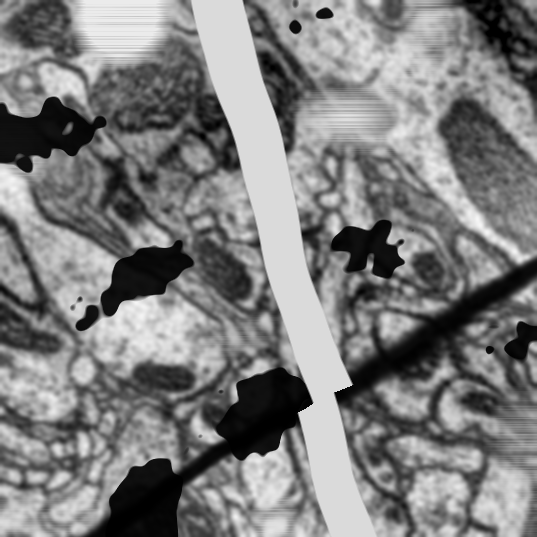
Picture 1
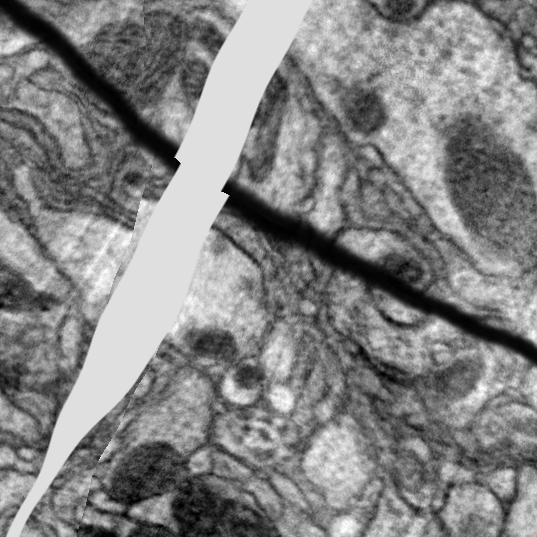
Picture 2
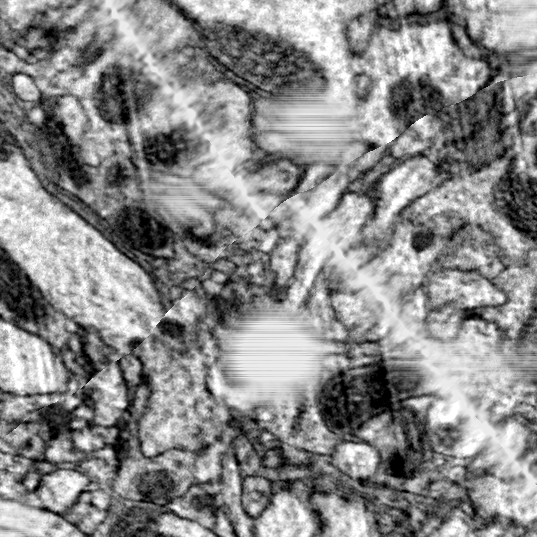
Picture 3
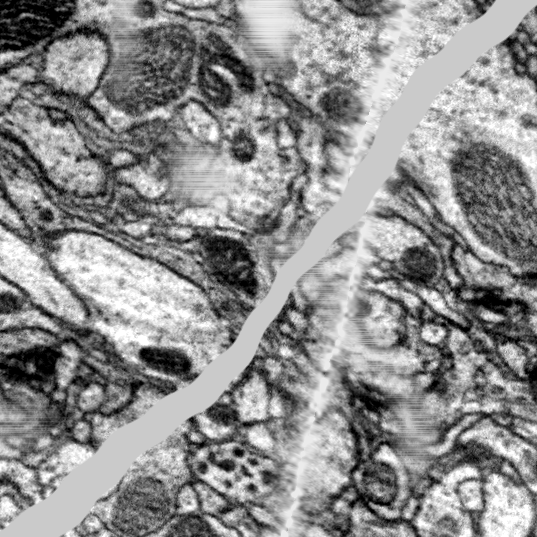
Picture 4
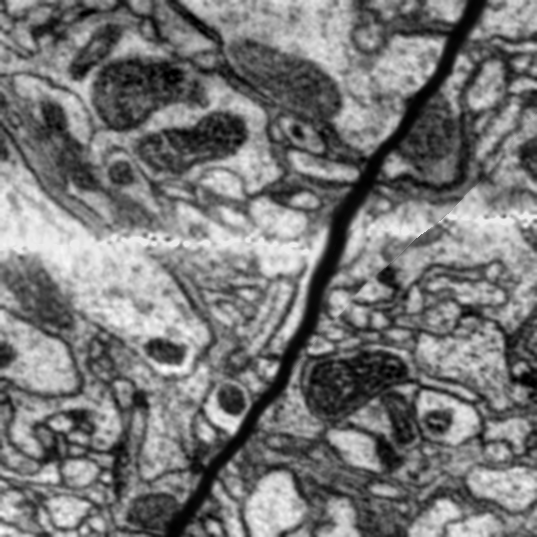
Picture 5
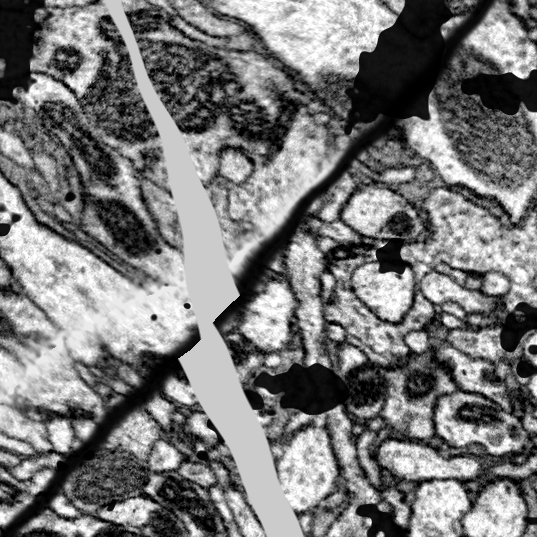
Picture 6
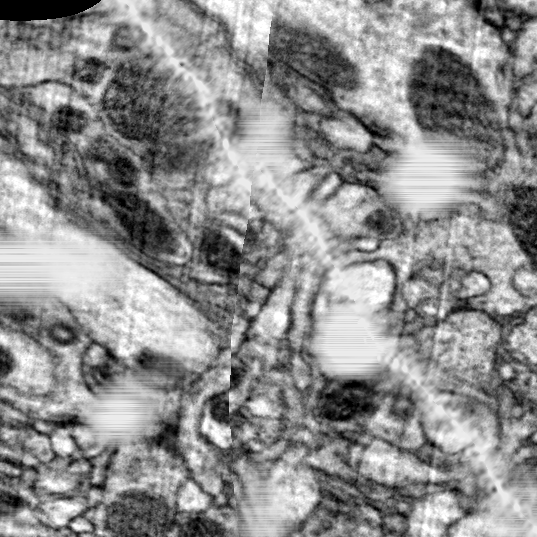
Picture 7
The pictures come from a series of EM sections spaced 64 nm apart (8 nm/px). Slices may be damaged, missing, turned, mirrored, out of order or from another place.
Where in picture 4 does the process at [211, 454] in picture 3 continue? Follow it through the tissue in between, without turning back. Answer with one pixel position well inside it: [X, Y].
[188, 504]

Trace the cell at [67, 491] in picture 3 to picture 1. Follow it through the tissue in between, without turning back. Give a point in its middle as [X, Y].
[65, 512]

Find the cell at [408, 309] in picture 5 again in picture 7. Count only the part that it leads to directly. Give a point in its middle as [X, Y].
[414, 290]

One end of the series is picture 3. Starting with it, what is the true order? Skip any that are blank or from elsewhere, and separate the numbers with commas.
3, 5, 7, 6, 1, 2, 4

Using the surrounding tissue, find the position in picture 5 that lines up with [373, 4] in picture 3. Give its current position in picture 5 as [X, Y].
[383, 15]

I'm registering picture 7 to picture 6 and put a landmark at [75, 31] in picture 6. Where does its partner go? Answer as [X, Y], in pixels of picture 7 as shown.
[92, 39]

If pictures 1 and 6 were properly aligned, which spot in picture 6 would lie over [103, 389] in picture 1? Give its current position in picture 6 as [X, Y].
[110, 377]

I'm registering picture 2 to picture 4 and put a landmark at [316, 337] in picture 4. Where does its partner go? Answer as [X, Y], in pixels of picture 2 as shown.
[337, 289]

